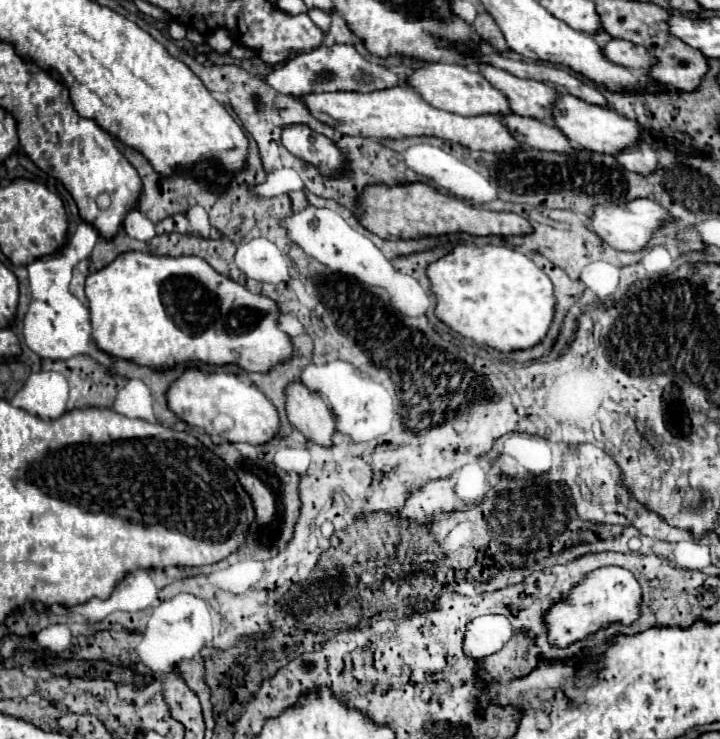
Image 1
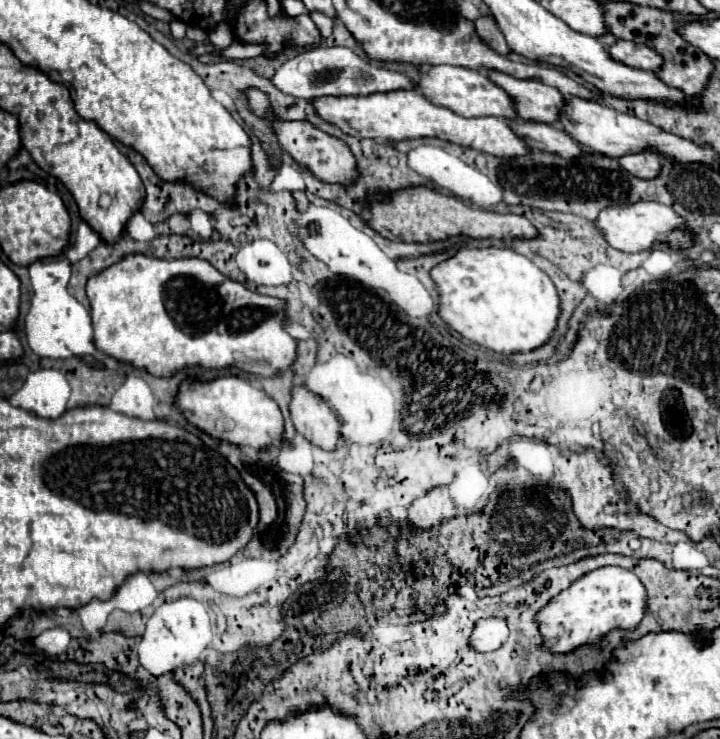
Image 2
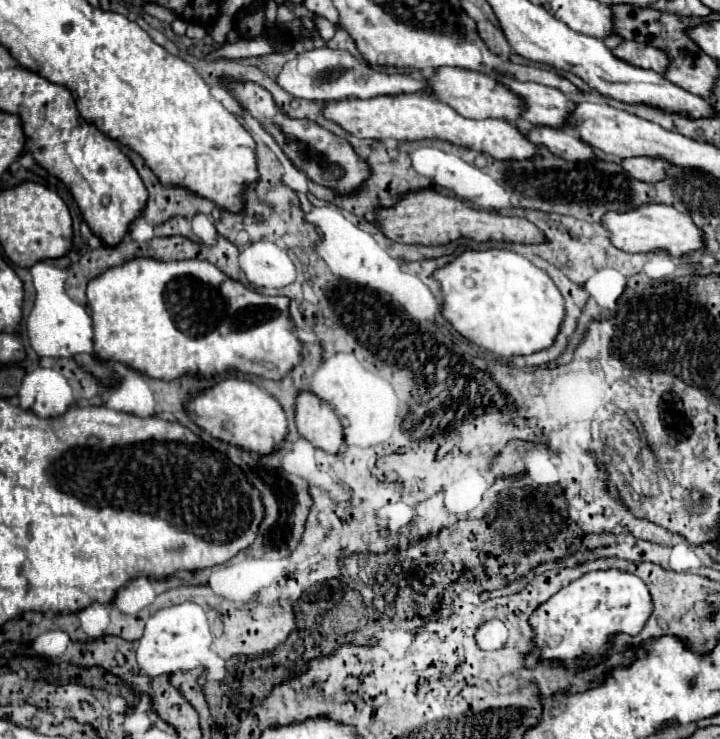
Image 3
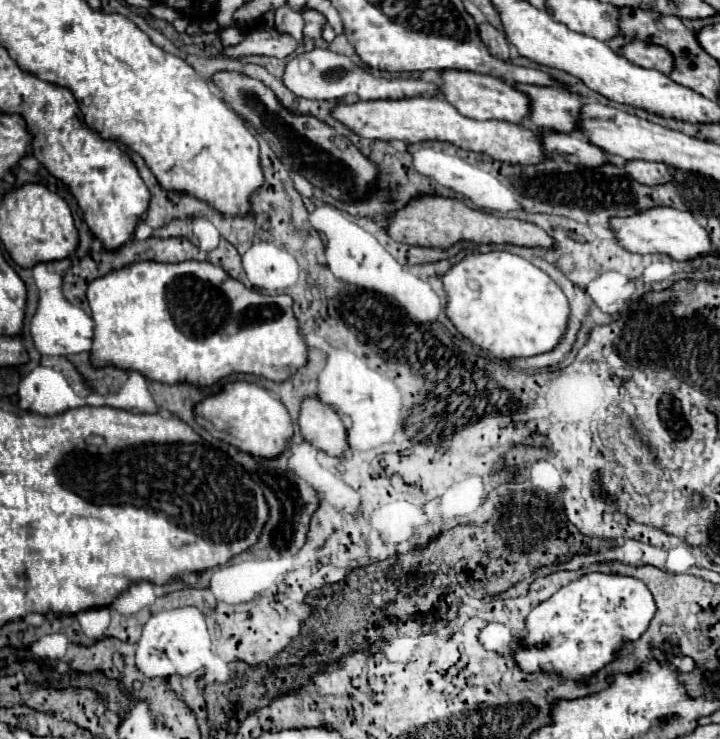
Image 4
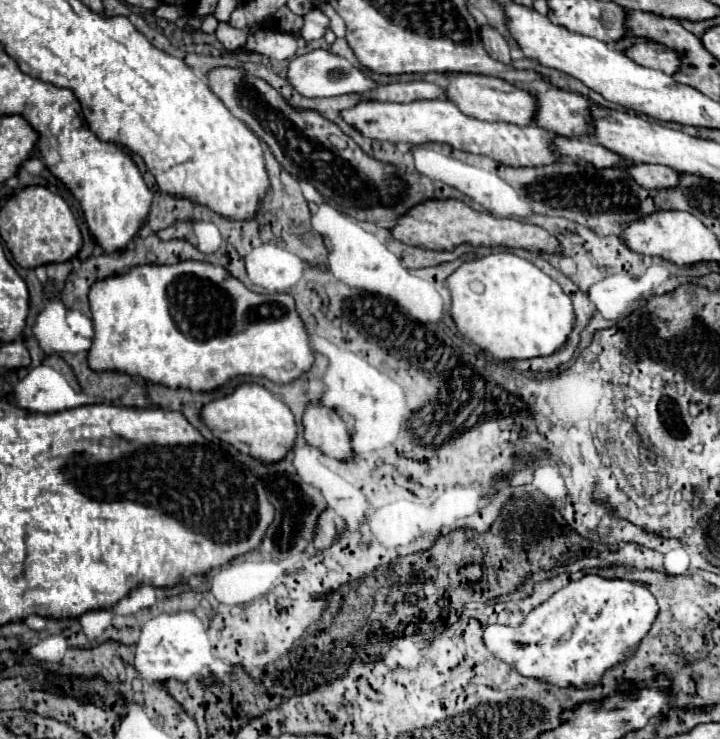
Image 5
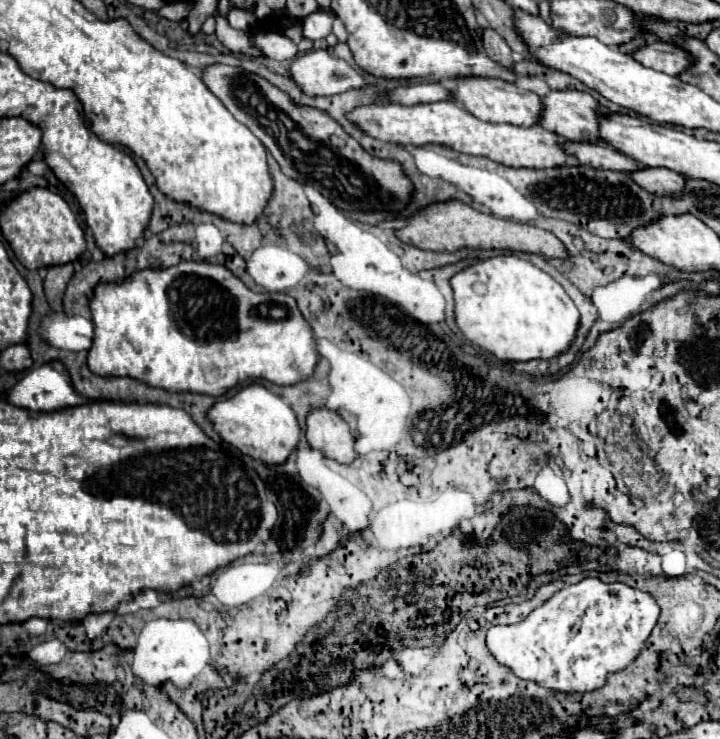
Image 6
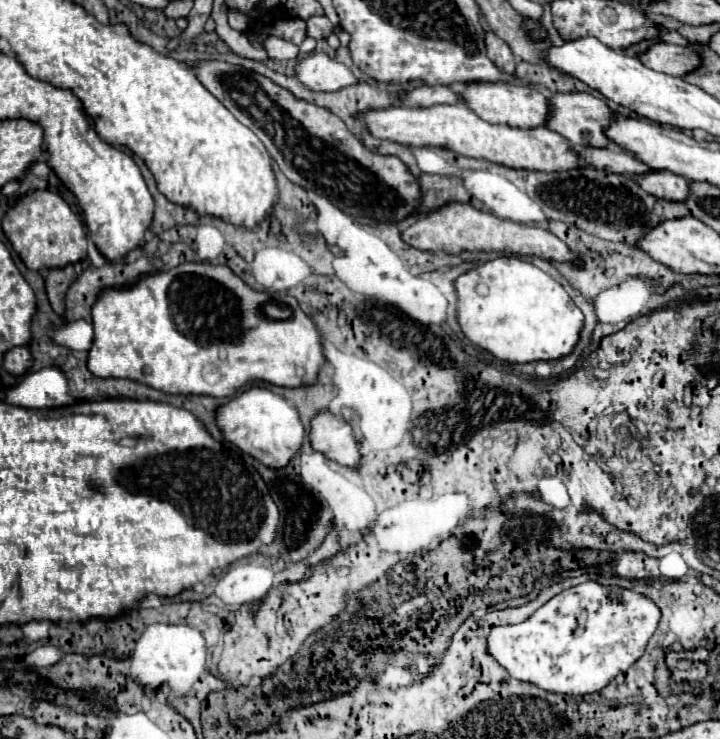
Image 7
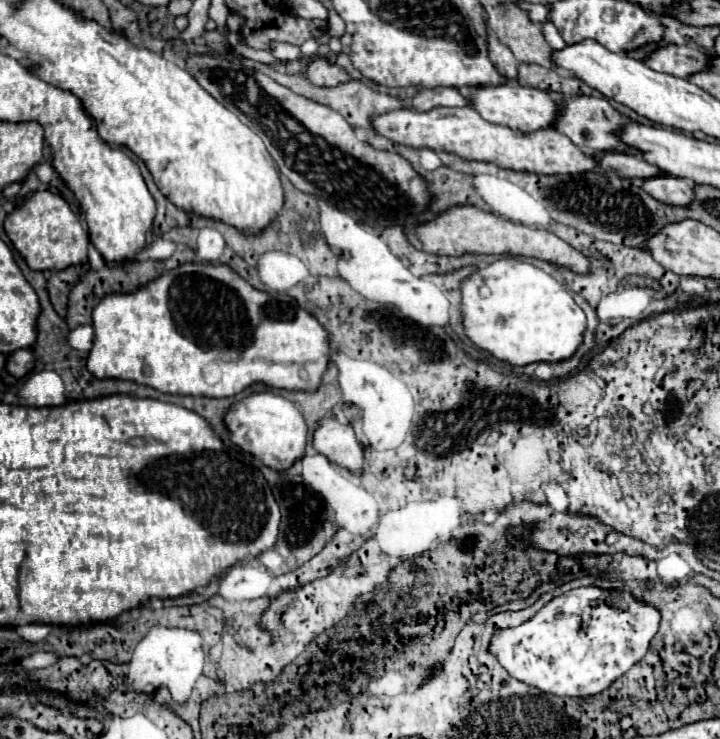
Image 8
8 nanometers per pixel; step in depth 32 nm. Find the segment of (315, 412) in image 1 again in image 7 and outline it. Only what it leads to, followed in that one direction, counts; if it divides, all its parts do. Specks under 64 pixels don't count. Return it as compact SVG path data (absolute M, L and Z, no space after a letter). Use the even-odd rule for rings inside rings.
M320 412L312 420L310 442L316 452L322 452L326 458L342 466L348 468L360 466L358 442L354 438L350 424L338 422L338 418L332 412Z

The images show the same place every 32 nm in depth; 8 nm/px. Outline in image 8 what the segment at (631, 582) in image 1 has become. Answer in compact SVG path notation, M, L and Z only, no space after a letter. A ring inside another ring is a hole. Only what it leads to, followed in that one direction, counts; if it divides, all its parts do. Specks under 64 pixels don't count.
M596 586L570 590L548 602L532 620L514 628L497 628L491 638L490 650L498 662L516 680L554 696L594 696L604 692L616 678L624 676L648 652L650 640L658 632L660 612L650 604L634 600L628 592L600 590Z

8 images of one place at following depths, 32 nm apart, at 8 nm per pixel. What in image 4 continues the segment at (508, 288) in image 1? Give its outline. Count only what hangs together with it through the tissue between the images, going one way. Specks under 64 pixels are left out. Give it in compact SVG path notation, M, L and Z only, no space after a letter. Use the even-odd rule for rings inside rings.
M498 250L466 256L442 276L442 282L448 292L446 316L464 338L496 358L528 358L550 352L568 328L570 306L560 286L516 254Z

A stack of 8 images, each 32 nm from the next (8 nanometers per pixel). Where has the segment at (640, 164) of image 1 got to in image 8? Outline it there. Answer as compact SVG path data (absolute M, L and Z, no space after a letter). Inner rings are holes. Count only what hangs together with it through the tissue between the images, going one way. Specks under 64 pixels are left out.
M660 176L660 180L644 182L644 190L654 200L666 206L680 206L680 208L686 208L694 202L694 188L696 188L694 180L674 176Z

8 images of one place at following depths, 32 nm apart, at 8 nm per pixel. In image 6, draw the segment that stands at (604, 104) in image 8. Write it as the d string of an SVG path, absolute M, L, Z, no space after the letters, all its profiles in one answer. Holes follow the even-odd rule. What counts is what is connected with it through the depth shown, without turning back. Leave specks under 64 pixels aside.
M550 92L544 96L544 104L548 108L544 108L540 126L568 142L602 142L598 126L604 118L604 108L588 92Z

